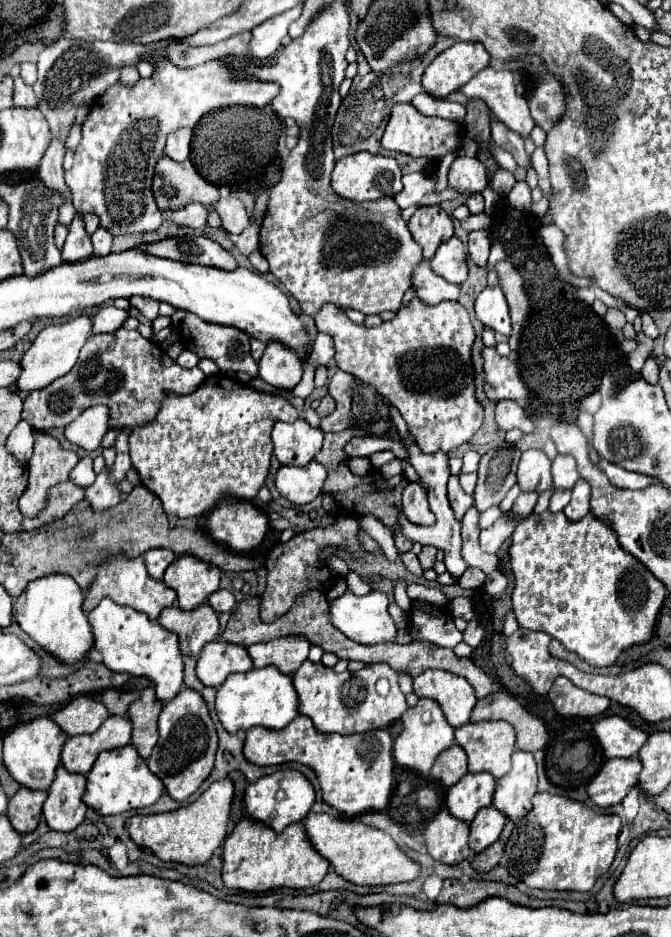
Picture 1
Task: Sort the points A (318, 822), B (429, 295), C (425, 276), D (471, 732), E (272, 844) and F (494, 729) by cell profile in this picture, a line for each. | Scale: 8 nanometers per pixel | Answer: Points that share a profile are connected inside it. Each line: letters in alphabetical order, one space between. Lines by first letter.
A
B C
D F
E

